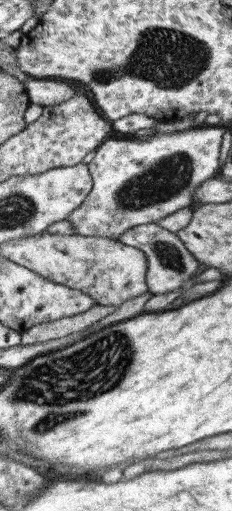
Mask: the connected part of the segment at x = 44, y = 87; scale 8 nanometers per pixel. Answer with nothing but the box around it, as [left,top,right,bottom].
[21,77,75,106]

